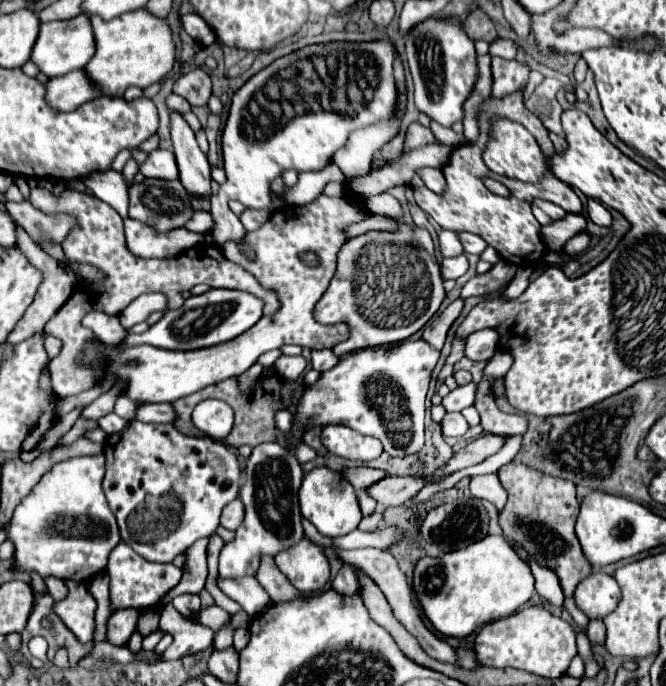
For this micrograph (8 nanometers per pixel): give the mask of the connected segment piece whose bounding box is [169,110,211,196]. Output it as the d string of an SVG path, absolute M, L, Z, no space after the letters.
M169 110L171 138L175 146L175 158L179 166L179 180L189 194L205 196L211 194L211 166L207 156L199 150L195 132L185 122L179 110Z

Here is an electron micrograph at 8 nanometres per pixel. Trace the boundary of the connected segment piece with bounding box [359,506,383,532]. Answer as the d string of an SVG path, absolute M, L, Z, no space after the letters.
M379 506L373 516L363 518L361 524L359 524L359 530L361 532L375 532L379 528L379 524L381 524L381 512L383 512L383 506Z

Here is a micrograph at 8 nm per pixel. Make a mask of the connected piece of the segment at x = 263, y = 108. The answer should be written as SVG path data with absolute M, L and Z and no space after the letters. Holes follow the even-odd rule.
M391 38L309 44L277 58L251 76L233 94L221 136L227 182L221 184L217 196L211 198L215 228L205 236L205 242L221 246L227 240L239 240L243 236L245 228L239 216L229 210L229 200L237 200L247 208L271 210L269 184L273 178L285 170L323 170L331 162L331 156L349 140L351 132L393 118L399 102L397 80L393 76L397 58L401 58L401 52ZM375 62L381 62L385 68L387 90L383 92L379 92L375 84L383 82L383 74L379 78L375 74Z

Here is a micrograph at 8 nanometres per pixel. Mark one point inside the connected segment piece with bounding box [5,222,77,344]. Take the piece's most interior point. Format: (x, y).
(59, 280)

